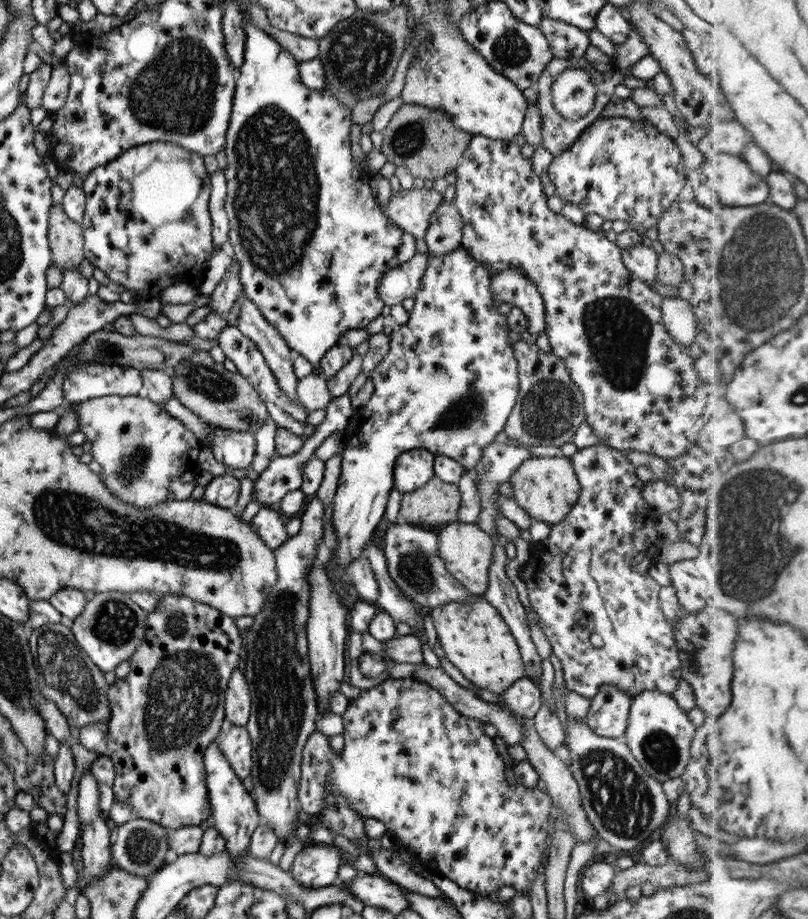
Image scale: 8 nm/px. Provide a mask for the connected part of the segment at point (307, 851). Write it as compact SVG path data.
M334 843L304 847L289 870L294 878L311 889L321 889L339 882L338 871L344 865L343 850Z

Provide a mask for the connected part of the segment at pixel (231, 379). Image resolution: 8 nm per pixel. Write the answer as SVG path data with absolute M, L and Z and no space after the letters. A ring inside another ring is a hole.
M194 351L168 371L173 397L209 425L241 433L255 433L269 416L266 405L246 378L238 372L224 369L222 363L210 357L209 351Z

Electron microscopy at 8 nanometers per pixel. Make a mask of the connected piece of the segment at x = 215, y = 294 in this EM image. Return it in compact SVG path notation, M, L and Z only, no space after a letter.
M236 263L231 266L231 270L226 273L226 276L215 286L211 292L211 311L214 314L219 314L226 319L230 308L237 302L238 295L243 292L243 286L239 279L238 272L239 265Z

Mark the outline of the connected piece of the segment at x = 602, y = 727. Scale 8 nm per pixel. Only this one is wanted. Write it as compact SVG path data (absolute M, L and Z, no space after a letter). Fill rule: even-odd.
M604 685L591 698L586 718L590 730L598 736L623 740L632 699L627 691Z

